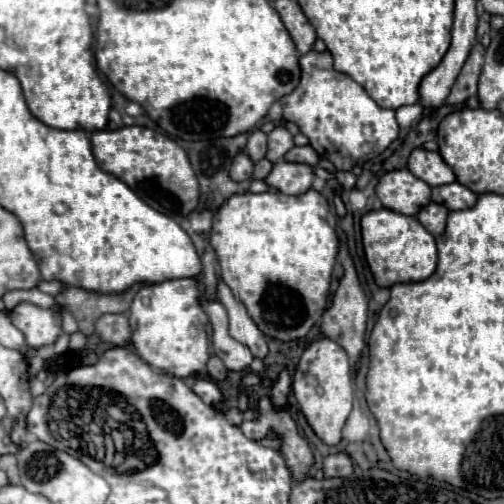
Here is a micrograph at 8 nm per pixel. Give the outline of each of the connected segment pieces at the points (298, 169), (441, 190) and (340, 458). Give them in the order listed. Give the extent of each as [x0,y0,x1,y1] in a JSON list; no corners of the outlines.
[[266,161,314,195],[432,181,478,211],[324,453,354,477]]

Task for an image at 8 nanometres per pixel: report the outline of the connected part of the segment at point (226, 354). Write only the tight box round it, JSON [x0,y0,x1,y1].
[204,301,254,371]

